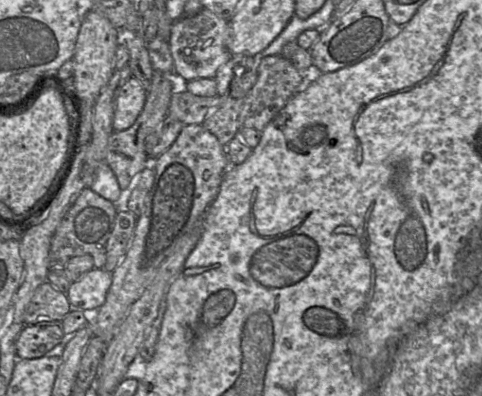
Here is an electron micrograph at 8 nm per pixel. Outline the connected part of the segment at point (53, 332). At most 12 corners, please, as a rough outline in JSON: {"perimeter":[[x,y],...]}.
{"perimeter":[[60,320],[25,325],[18,358],[39,358],[67,343]]}

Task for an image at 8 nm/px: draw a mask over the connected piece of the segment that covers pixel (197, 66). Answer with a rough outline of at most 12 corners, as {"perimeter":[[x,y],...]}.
{"perimeter":[[207,9],[173,21],[174,72],[214,78],[232,57],[228,21]]}

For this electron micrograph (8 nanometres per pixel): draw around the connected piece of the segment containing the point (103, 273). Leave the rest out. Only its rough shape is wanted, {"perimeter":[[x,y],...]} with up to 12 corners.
{"perimeter":[[93,268],[67,291],[71,309],[95,312],[105,302],[111,272]]}

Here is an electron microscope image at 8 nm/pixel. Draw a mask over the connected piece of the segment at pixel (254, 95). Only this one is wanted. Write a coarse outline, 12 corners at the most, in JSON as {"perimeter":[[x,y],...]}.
{"perimeter":[[282,55],[259,58],[240,129],[260,132],[304,89]]}

